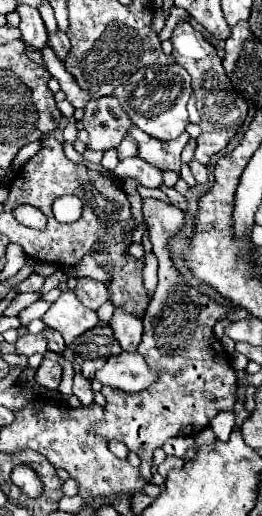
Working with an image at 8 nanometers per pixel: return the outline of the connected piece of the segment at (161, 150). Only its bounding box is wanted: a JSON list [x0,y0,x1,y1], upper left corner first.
[129,126,189,170]

